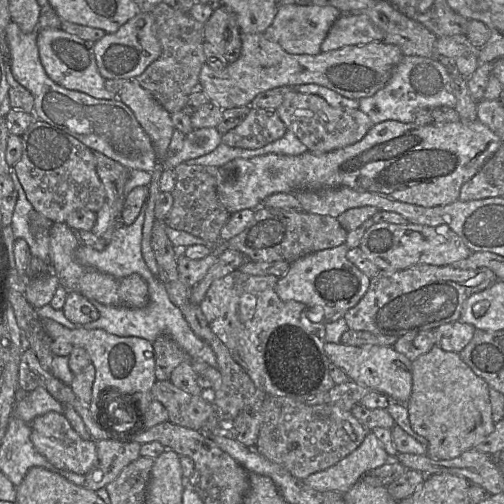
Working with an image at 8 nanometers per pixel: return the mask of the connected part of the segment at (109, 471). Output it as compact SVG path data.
M107 439L96 442L96 465L85 474L83 487L96 492L112 482L121 471L140 456L141 444Z

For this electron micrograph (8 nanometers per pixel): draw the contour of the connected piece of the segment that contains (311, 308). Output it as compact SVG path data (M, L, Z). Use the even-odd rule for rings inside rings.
M343 243L334 248L310 253L296 260L290 265L286 274L278 279L275 287L277 295L283 301L298 301L304 304L313 322L326 324L344 318L345 313L356 306L366 294L371 282L370 277L347 259L348 250L346 243Z

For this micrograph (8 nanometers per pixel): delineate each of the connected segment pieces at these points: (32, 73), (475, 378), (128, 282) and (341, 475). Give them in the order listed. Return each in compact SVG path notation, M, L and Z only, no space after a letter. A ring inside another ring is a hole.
M12 21L6 27L11 72L14 79L34 98L33 117L64 131L91 150L115 160L130 170L153 172L157 165L154 147L132 110L121 100L97 99L55 83L40 62L37 34L38 31L23 33Z
M435 345L430 351L419 356L412 362L412 392L408 402L406 403L409 421L413 430L428 441L427 454L434 459L453 459L460 456L463 452L475 447L486 436L491 434L495 429L495 422L492 417L492 408L489 398L490 387L484 379L475 374L473 370L460 358L459 353L448 352Z
M65 222L54 223L50 230L50 260L54 274L60 285L68 292L78 292L89 300L95 300L104 305L122 305L143 308L149 303L149 291L146 281L138 274L131 274L124 278L100 272L92 267L83 266L75 257L79 247L77 233Z
M371 431L353 452L329 468L309 475L304 479L304 483L318 491L333 490L345 494L365 473L384 465L390 457L395 456L388 455L382 443Z

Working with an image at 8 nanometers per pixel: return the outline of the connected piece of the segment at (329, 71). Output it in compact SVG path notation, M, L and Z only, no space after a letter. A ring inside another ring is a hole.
M241 33L239 58L227 63L222 70L213 70L204 64L199 74L199 87L220 108L248 106L259 93L276 87L295 87L318 84L349 99L371 97L391 79L395 67L403 57L401 50L383 41L374 41L317 55L287 53L278 43L259 33Z

